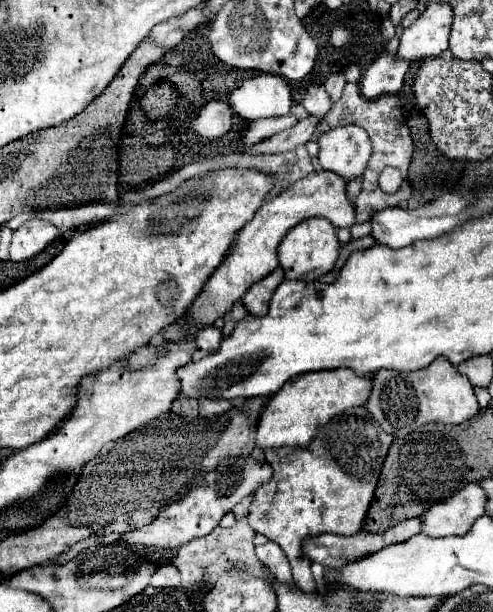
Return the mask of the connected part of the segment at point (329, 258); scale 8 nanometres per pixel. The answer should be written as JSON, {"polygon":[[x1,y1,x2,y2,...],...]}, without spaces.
{"polygon":[[323,218,303,220,281,240,281,246,277,248,277,256,279,256,279,266,283,268,287,280,305,280,305,282,317,280,319,276,327,274,333,268,339,256,337,230,331,226,331,222]]}

